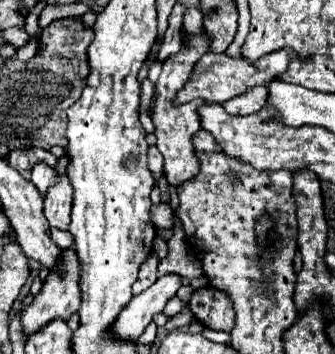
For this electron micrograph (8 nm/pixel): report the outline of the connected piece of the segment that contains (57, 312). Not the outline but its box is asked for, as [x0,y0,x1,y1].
[21,250,81,334]

